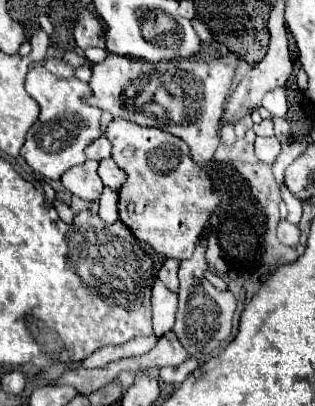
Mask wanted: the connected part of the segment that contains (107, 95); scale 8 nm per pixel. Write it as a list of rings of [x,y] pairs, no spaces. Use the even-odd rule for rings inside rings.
[[[228,52],[212,60],[192,56],[174,58],[172,62],[162,60],[156,64],[130,56],[108,54],[102,64],[92,66],[92,78],[88,82],[92,96],[88,96],[86,102],[102,112],[110,112],[114,118],[124,118],[138,126],[154,126],[178,136],[188,144],[196,166],[206,170],[218,148],[216,128],[238,62],[240,56],[236,52]],[[170,98],[182,100],[182,104],[170,104]]]

